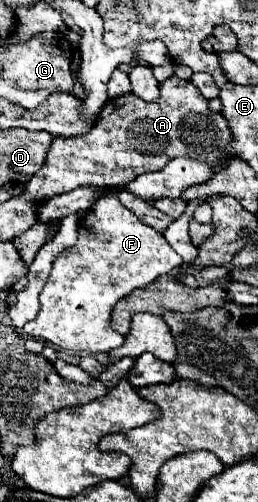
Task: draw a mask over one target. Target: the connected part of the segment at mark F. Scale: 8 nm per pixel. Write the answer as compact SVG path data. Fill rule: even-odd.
M102 196L96 206L92 206L78 222L78 240L74 246L60 252L52 262L52 272L48 282L40 294L40 314L36 320L24 326L24 332L36 340L50 342L64 350L96 354L96 352L110 352L124 344L124 336L112 330L110 314L118 300L130 294L136 288L144 288L146 284L154 282L158 276L170 272L172 268L182 266L182 258L172 250L172 246L158 234L154 228L142 224L116 196Z

